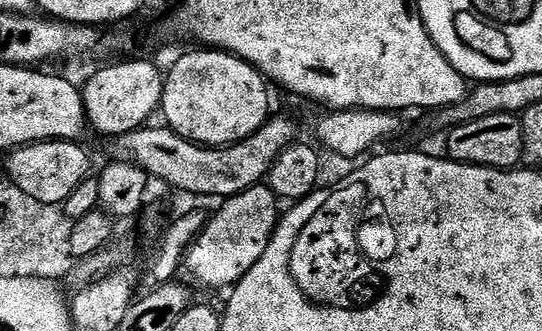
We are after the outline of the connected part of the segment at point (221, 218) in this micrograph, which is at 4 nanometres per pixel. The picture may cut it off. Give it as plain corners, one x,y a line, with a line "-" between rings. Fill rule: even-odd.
266,185
245,189
240,195
232,195
214,216
208,218
207,226
199,238
191,244
185,256
185,271
188,271
203,287
234,288
240,279
257,265
261,253
269,245
271,235
279,226
281,200

